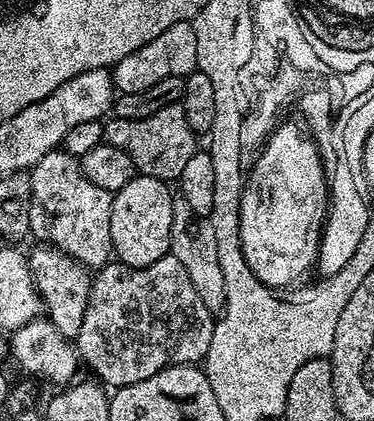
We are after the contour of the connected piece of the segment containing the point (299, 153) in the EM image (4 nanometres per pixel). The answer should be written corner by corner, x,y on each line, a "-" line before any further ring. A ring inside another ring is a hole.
283,123
267,139
266,147
251,169
242,194
239,239
250,270
269,287
280,288
299,279
309,268
312,269
316,261
330,191
326,165
321,157
314,139
298,123

